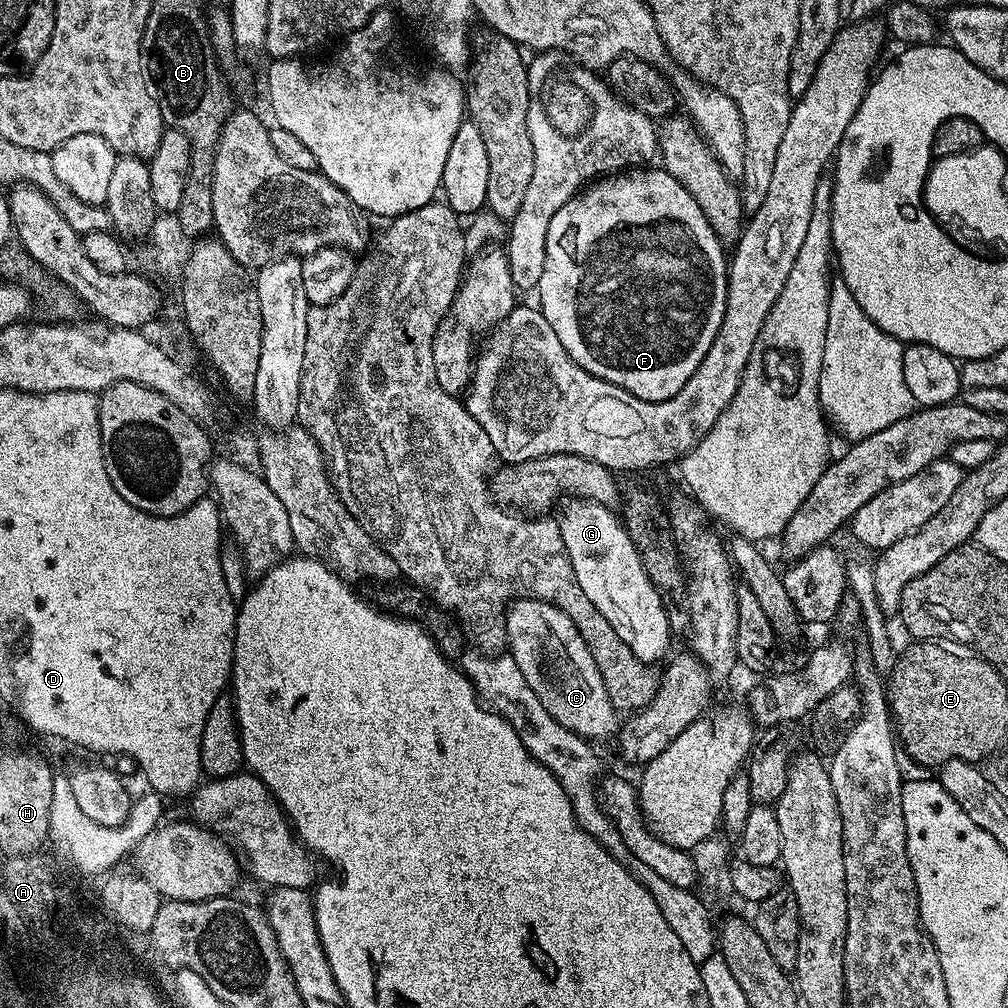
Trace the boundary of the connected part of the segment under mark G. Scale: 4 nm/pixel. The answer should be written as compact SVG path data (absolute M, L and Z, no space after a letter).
M579 498L569 499L567 503L558 515L558 523L564 548L574 566L576 584L594 602L598 614L614 625L618 638L626 642L630 651L644 664L655 665L655 660L669 655L668 643L674 639L674 633L668 625L662 598L642 566L628 529L607 504Z

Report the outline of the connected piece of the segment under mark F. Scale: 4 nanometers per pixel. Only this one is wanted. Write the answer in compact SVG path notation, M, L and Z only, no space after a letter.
M637 166L621 170L615 174L605 175L576 193L571 200L550 218L550 230L546 230L546 266L542 266L542 278L538 287L540 313L550 322L554 334L558 334L558 342L566 346L566 354L582 366L590 374L610 382L614 386L622 386L630 394L643 400L665 400L682 386L698 370L702 358L706 358L706 350L714 342L718 330L722 326L722 318L726 314L728 305L728 265L729 257L726 255L725 245L714 234L706 214L702 214L702 206L694 202L690 190L678 182L670 173L660 166Z

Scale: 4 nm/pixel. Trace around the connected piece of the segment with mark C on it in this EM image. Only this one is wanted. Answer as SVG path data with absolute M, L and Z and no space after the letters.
M517 598L508 605L506 623L510 654L514 662L518 662L518 670L526 674L530 690L538 694L548 713L566 726L566 730L589 742L615 737L618 732L617 705L613 704L606 690L606 682L590 646L586 646L578 626L560 605L545 600Z

